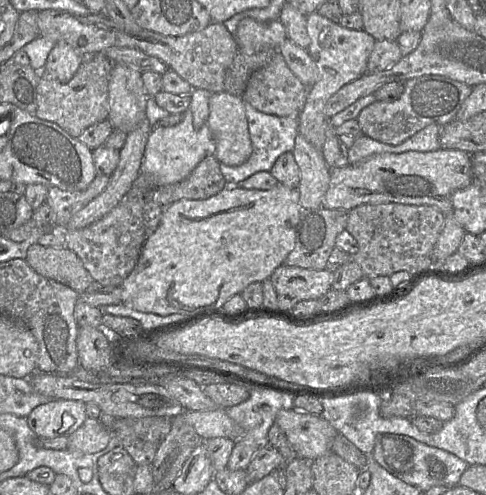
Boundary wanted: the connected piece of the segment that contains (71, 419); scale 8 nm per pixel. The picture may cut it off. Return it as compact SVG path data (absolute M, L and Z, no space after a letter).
M52 400L32 410L28 426L39 438L69 437L88 418L85 405L76 400Z

